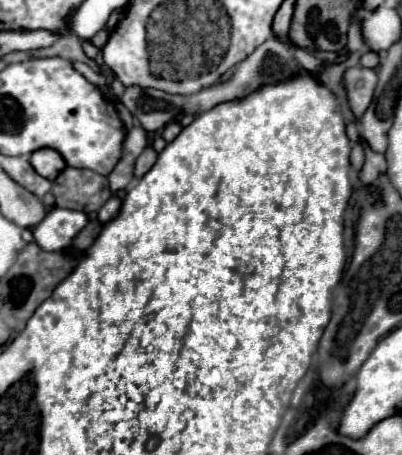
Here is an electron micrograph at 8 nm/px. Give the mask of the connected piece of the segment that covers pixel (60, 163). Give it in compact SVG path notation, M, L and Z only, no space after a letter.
M40 148L40 150L36 150L36 152L32 154L30 162L32 162L34 170L36 170L40 176L48 178L48 180L54 180L54 178L66 168L66 160L62 158L62 154L58 154L58 152L52 150L52 148Z

